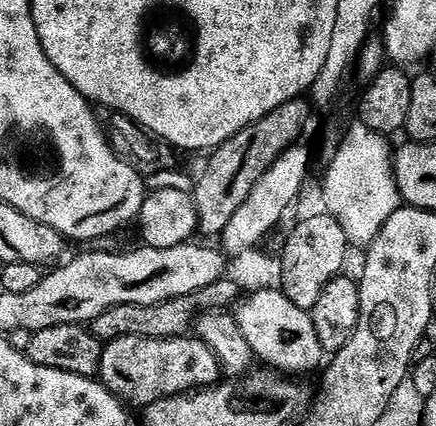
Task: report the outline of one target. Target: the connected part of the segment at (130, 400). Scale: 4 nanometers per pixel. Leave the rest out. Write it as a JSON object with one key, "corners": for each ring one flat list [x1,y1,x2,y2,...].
{"corners":[[124,336,105,343,102,351,101,381,127,407,144,408,156,400,188,394,219,385,220,363,206,343,197,336,184,338,141,338]]}

